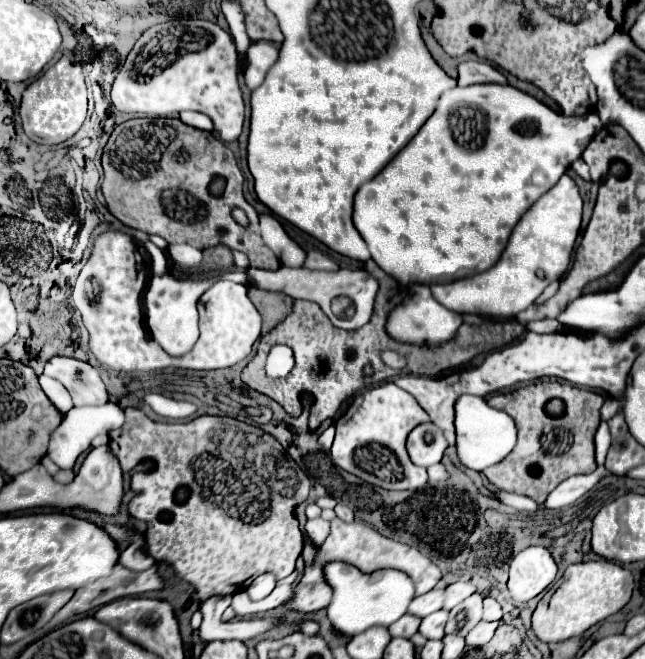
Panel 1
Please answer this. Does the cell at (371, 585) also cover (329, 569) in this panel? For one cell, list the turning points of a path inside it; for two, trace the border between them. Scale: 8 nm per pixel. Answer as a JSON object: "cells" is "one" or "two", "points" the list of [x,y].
{"cells":"one","points":[[353,591]]}

